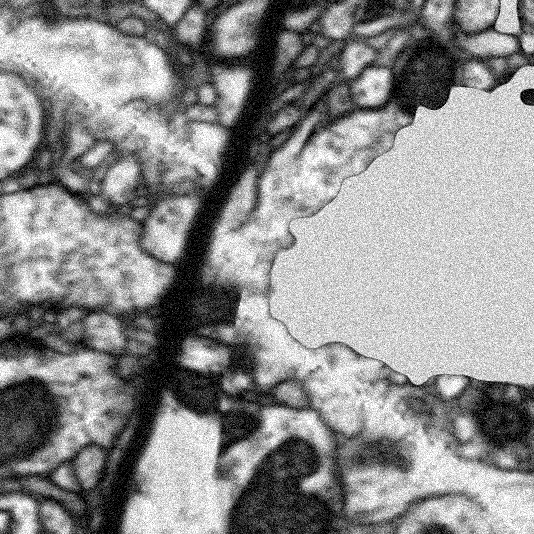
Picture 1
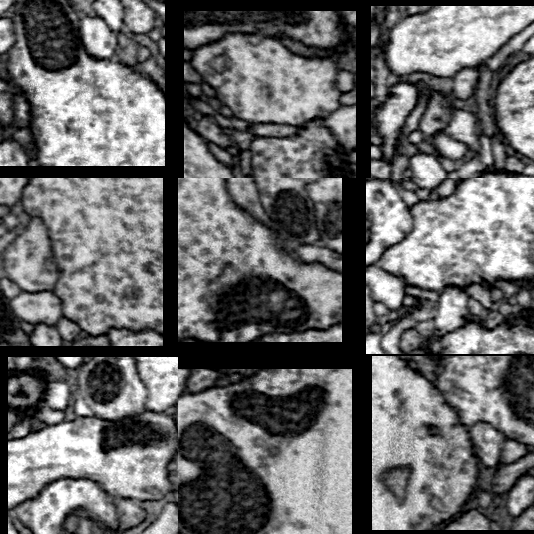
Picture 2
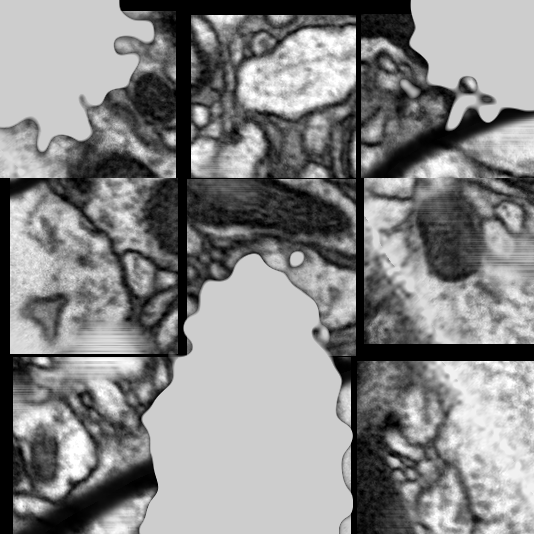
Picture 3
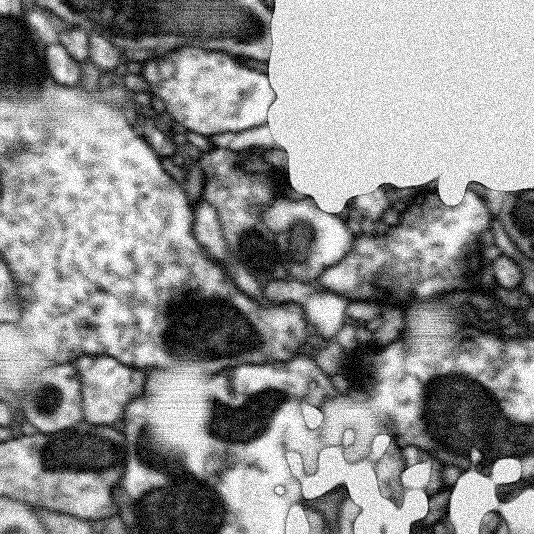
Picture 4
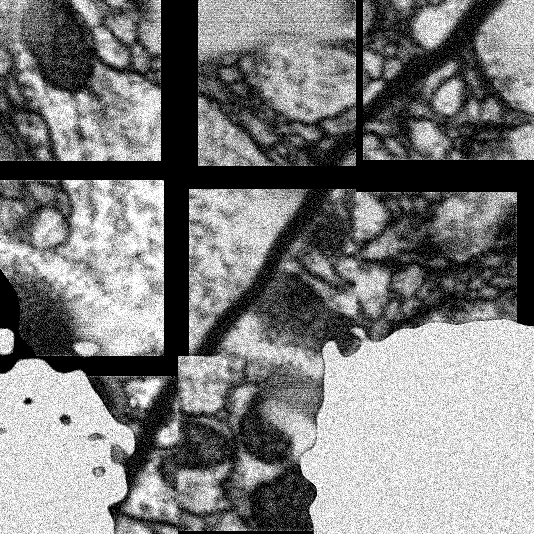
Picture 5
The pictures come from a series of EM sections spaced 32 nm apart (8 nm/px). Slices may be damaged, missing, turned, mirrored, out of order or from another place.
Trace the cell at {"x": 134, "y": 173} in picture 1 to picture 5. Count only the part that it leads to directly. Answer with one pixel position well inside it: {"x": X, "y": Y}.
{"x": 426, "y": 136}

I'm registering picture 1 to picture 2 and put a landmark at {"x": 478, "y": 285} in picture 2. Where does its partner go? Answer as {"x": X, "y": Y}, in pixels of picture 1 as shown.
{"x": 69, "y": 305}

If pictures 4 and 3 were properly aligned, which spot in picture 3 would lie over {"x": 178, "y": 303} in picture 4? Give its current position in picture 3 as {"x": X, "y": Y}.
{"x": 78, "y": 154}

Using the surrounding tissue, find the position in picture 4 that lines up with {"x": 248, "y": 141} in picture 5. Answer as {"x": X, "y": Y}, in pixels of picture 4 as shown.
{"x": 149, "y": 152}

